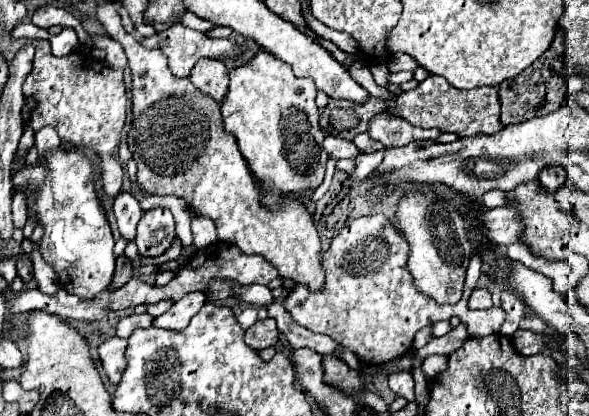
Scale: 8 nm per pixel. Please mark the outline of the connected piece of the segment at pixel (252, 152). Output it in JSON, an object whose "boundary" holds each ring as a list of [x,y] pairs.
{"boundary":[[[266,50],[258,52],[258,58],[252,58],[248,64],[236,68],[230,72],[230,86],[228,94],[222,102],[222,116],[224,116],[224,128],[226,132],[234,134],[240,146],[240,152],[252,172],[256,176],[256,182],[260,182],[262,198],[260,202],[266,208],[276,208],[284,198],[296,196],[300,198],[306,190],[316,190],[326,174],[326,160],[330,158],[322,146],[324,132],[318,128],[320,112],[314,104],[316,98],[316,86],[312,80],[296,78],[292,68],[276,60]]]}

